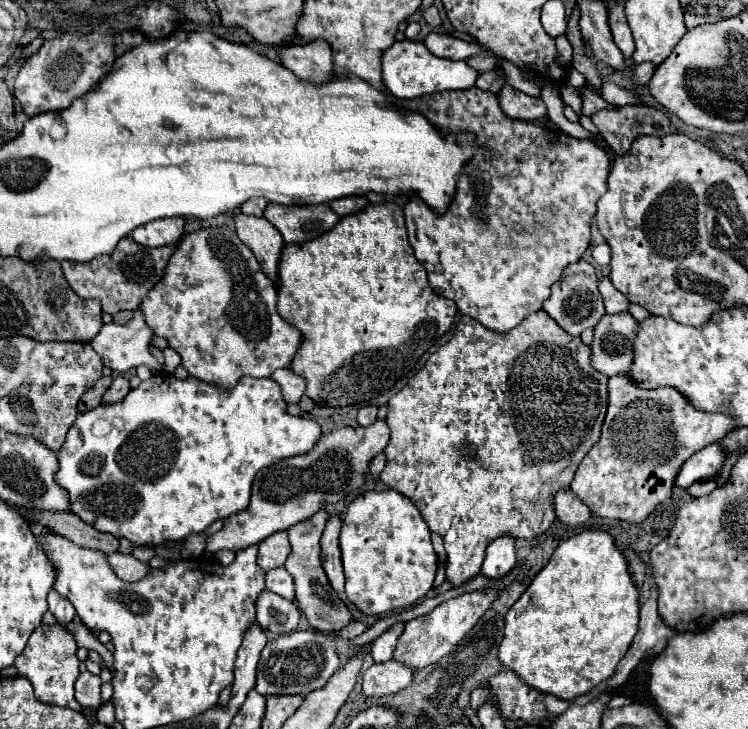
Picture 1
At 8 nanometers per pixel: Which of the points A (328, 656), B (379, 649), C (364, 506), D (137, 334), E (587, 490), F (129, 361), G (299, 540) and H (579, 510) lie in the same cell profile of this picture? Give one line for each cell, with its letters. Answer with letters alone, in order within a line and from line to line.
A
B
C
D F
E
G
H

